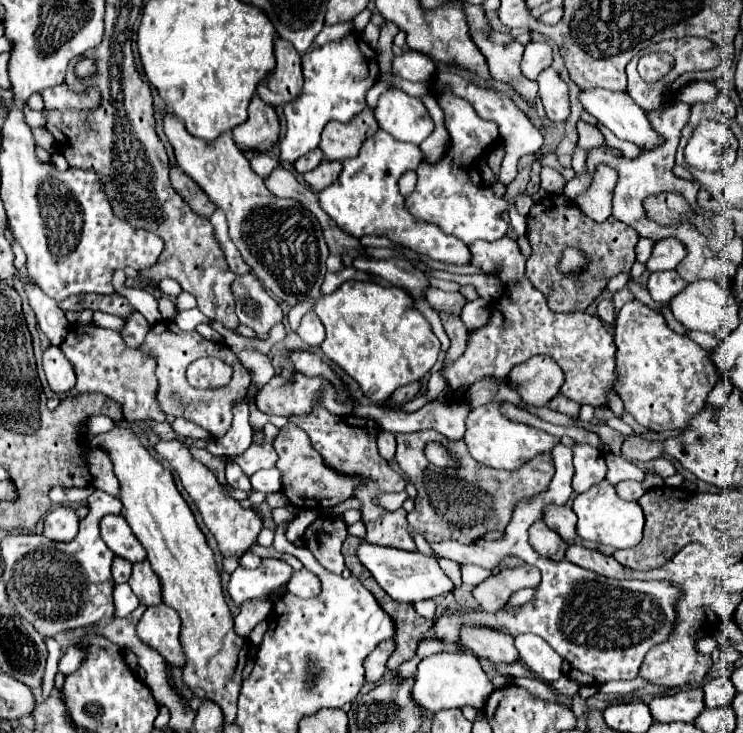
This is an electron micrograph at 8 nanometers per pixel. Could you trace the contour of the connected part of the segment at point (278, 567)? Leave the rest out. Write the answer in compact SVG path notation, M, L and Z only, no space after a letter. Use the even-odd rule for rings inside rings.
M263 560L259 568L245 570L237 568L231 574L229 582L229 596L241 604L253 598L267 598L273 600L275 592L289 582L293 568L283 560Z

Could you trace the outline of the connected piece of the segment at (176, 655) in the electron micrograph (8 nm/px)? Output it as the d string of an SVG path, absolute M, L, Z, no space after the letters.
M167 604L149 606L137 624L137 636L155 648L171 666L181 672L185 666L185 654L179 642L179 614Z

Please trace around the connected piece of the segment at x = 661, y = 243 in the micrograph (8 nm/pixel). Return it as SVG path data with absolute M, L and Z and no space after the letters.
M663 238L655 242L653 254L647 262L649 272L659 272L659 270L671 270L675 268L683 258L687 256L687 248L683 246L681 240L677 238Z

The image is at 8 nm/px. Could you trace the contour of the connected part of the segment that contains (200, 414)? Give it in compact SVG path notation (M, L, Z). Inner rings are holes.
M161 320L155 326L151 326L141 348L145 352L157 354L157 378L159 378L157 400L159 400L161 408L165 410L165 414L183 416L183 418L199 424L201 428L205 428L211 438L223 438L233 422L233 406L235 406L235 402L243 400L247 386L251 382L247 368L243 364L239 364L239 360L231 352L231 348L223 342L207 340L197 332L181 332L177 328L177 324L171 320ZM201 356L215 356L215 358L221 358L225 364L229 364L233 368L231 382L217 390L197 390L197 388L189 386L187 378L185 378L185 370L193 360L197 360Z

